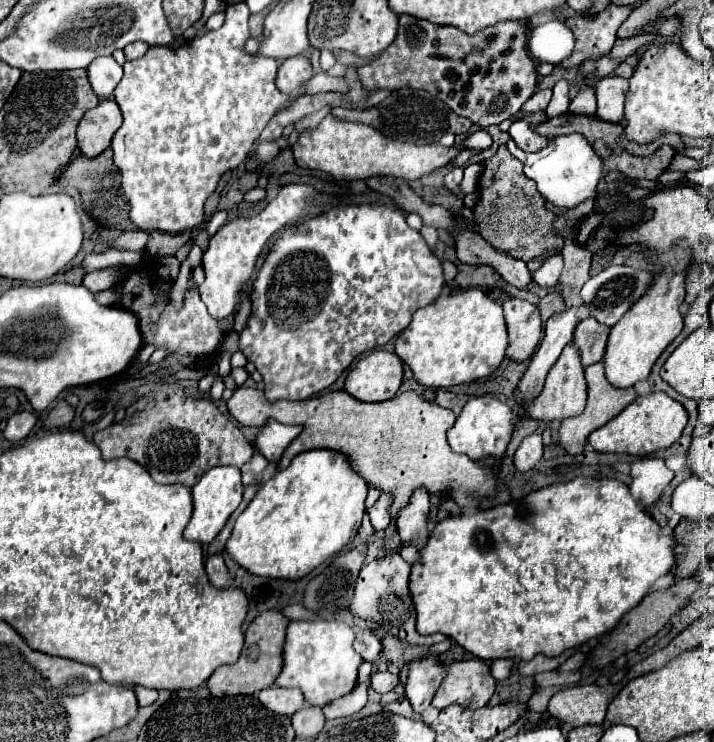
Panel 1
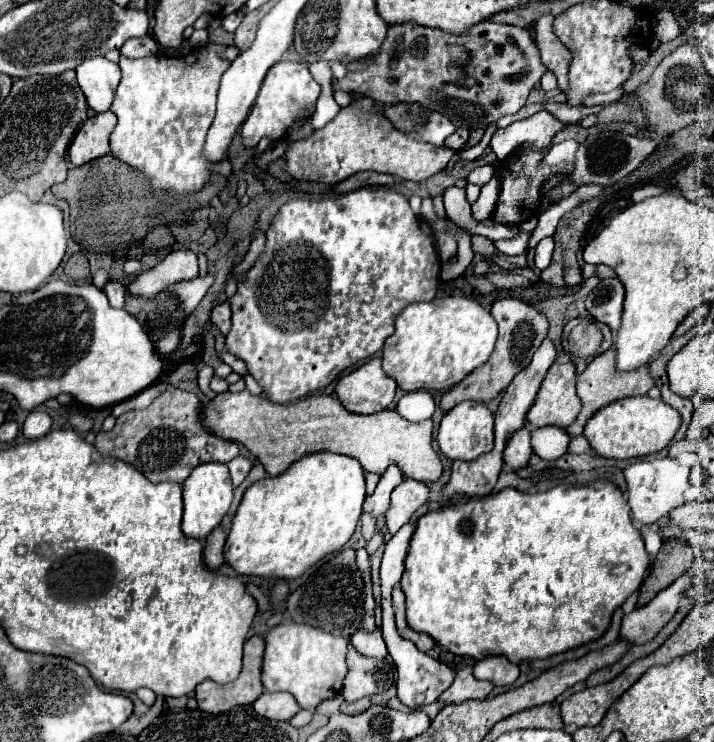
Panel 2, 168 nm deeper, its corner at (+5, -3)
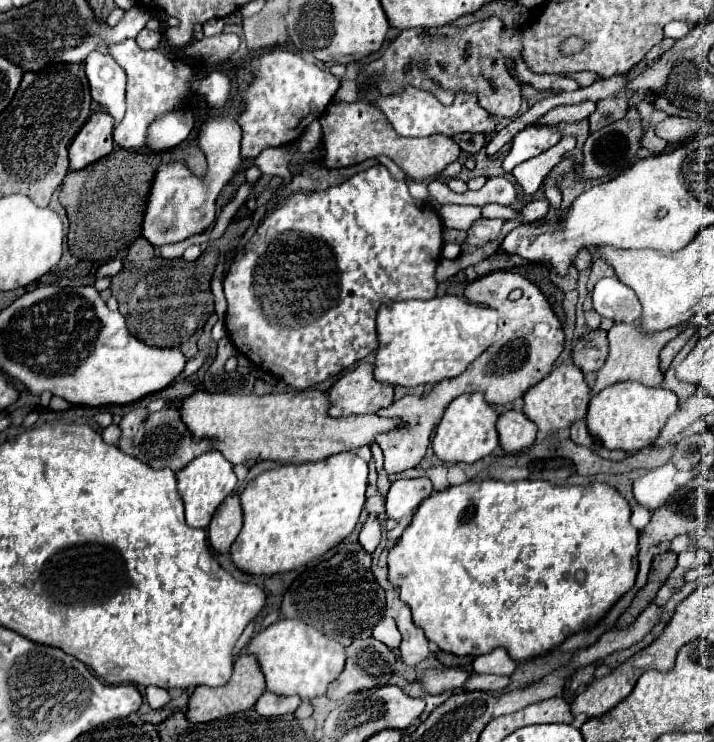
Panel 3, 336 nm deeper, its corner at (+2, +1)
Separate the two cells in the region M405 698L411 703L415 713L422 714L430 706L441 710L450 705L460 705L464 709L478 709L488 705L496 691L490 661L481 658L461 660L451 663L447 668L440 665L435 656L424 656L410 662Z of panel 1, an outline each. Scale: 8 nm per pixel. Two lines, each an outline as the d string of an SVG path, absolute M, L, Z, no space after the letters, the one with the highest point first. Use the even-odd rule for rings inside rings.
M424 656L410 662L404 687L405 698L415 713L422 714L432 706L432 700L445 678L446 668L435 656Z
M481 658L456 661L446 668L445 678L433 697L432 706L438 710L450 705L460 705L464 709L478 709L488 705L495 691L496 679L491 673L490 661Z

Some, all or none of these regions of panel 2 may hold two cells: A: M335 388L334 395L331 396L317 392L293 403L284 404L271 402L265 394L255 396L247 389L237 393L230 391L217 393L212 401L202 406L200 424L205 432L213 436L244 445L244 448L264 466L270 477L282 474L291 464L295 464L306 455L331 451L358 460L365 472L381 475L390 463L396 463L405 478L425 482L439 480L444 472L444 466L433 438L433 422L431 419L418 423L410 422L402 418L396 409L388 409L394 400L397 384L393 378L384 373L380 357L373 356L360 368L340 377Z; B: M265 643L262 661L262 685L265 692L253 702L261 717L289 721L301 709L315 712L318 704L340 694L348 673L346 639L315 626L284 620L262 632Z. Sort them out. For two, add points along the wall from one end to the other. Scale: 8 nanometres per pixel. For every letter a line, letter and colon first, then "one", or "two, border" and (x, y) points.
A: two, border (334, 394), (349, 411), (354, 413), (367, 414), (387, 409)
B: two, border (265, 691), (287, 691), (299, 705), (300, 709)

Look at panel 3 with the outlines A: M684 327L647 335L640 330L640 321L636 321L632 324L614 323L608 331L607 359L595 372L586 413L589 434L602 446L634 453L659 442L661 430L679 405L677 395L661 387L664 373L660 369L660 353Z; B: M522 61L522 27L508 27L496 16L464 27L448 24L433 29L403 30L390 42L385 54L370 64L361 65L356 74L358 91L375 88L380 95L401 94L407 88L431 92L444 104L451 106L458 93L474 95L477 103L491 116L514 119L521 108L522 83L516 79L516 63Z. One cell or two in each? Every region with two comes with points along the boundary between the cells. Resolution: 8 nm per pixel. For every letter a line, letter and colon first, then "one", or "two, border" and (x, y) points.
A: two, border (660, 386), (647, 386), (634, 380), (618, 381), (604, 387), (591, 397)
B: one

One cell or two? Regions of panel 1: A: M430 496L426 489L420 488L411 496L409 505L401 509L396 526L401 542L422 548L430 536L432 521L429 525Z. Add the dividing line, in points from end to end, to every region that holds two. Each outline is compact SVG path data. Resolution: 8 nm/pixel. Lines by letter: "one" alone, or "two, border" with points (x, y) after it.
A: one

